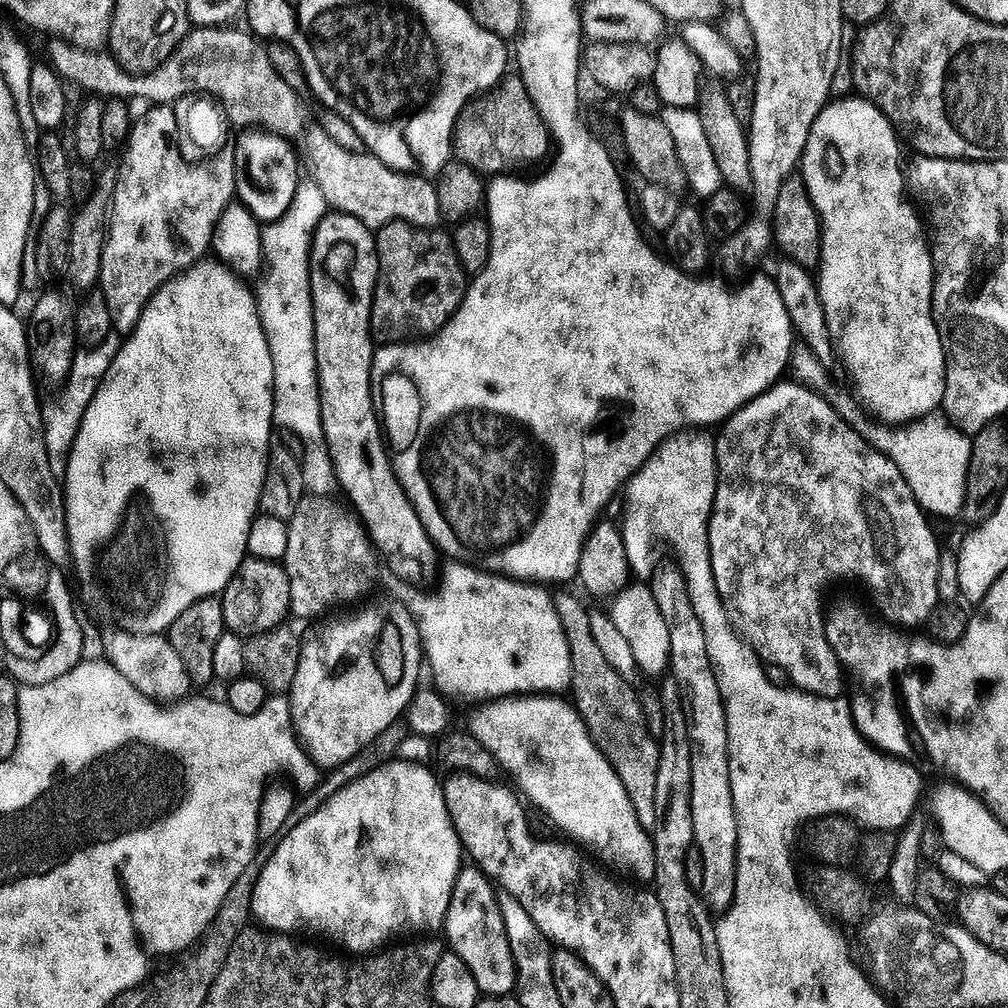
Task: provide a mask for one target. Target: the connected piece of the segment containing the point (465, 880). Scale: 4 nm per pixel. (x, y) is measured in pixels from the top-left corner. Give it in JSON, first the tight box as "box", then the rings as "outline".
{"box":[447,866,517,996],"outline":[[[476,866],[461,867],[448,911],[447,932],[450,948],[452,943],[451,951],[455,955],[463,956],[479,981],[481,989],[488,996],[507,996],[517,991],[516,959],[508,941],[498,888],[487,873]]]}

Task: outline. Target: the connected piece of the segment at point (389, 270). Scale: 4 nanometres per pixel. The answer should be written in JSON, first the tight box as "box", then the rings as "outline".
{"box":[374,220,470,344],"outline":[[[391,220],[379,229],[376,251],[382,268],[384,264],[384,276],[382,272],[378,280],[374,312],[378,317],[379,331],[380,328],[384,331],[385,341],[393,344],[420,342],[441,332],[460,311],[470,287],[470,275],[460,261],[455,239],[449,233],[447,236],[444,230],[420,228],[416,224],[407,224],[404,220]]]}

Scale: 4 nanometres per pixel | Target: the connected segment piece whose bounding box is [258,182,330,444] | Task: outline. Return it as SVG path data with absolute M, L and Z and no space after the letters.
M315 182L301 183L288 207L288 213L270 228L266 248L278 252L280 265L276 270L276 293L259 297L260 315L264 331L272 346L278 379L274 392L284 405L278 420L292 432L297 432L312 444L325 443L326 409L322 403L320 359L316 357L316 310L312 304L312 241L330 205L325 189Z

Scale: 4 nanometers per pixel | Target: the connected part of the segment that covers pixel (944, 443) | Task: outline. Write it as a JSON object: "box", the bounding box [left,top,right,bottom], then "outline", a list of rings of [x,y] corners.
{"box":[868,415,973,518],"outline":[[[937,415],[923,417],[922,419],[907,425],[907,430],[894,430],[889,425],[879,425],[878,429],[869,431],[868,437],[871,443],[880,452],[887,453],[900,467],[907,487],[914,490],[921,508],[931,515],[938,514],[942,518],[957,518],[963,513],[965,498],[968,489],[968,476],[972,466],[973,441],[961,429],[953,423],[938,418]]]}

